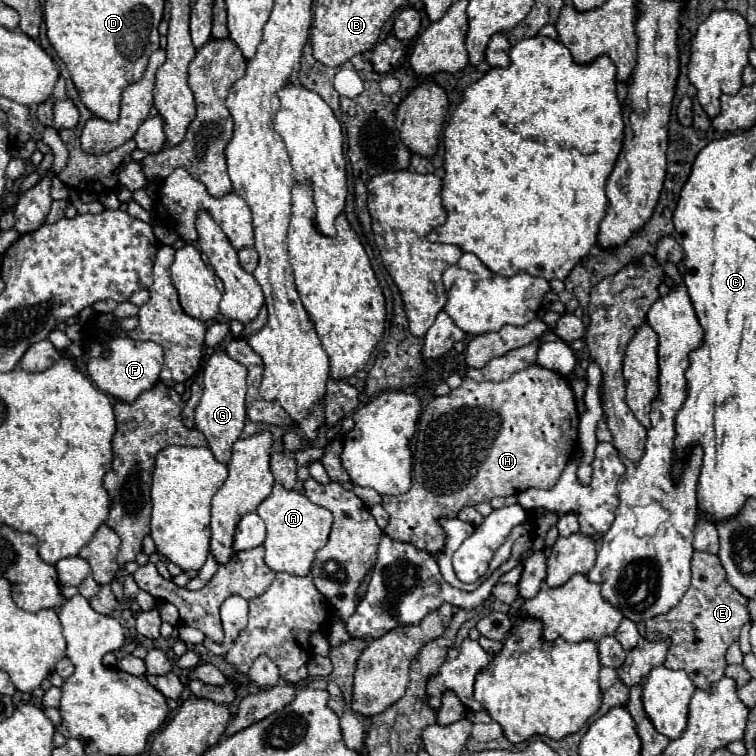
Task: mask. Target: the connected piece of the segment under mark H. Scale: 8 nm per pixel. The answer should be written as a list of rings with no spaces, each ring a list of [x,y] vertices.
[[[529,366],[525,370],[519,370],[515,372],[511,378],[507,380],[501,380],[501,382],[475,382],[471,378],[463,378],[463,384],[455,390],[455,392],[449,394],[449,396],[437,396],[433,398],[423,414],[421,414],[421,420],[419,420],[419,426],[417,426],[417,436],[415,436],[415,456],[413,456],[413,486],[409,492],[405,494],[399,494],[399,496],[383,496],[383,502],[381,506],[387,510],[389,514],[389,524],[385,528],[385,534],[391,536],[393,540],[399,540],[399,542],[409,542],[413,546],[417,546],[419,550],[425,550],[429,554],[437,554],[443,546],[445,546],[445,532],[441,530],[439,526],[439,518],[455,518],[457,512],[463,508],[463,506],[477,506],[481,502],[491,502],[491,498],[495,496],[509,496],[509,494],[519,494],[523,490],[529,490],[529,488],[543,488],[543,490],[551,490],[555,486],[555,482],[559,480],[563,468],[567,466],[567,462],[571,460],[573,452],[577,450],[577,426],[579,426],[579,412],[577,412],[577,404],[575,404],[575,398],[573,398],[573,390],[569,388],[569,382],[559,376],[557,372],[553,370],[545,370],[543,366]]]

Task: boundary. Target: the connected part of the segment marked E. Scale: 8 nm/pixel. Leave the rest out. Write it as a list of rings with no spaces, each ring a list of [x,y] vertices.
[[[695,552],[693,554],[693,580],[689,590],[683,594],[681,602],[669,610],[669,614],[659,614],[645,622],[647,640],[665,640],[671,638],[671,648],[665,660],[667,668],[681,668],[689,674],[697,688],[707,688],[713,682],[719,682],[725,674],[725,650],[731,642],[739,640],[743,624],[749,622],[747,598],[737,594],[725,578],[725,568],[721,566],[715,554]]]

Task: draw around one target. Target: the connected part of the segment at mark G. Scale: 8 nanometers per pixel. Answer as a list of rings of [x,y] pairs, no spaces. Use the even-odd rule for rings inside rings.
[[[225,350],[215,352],[203,370],[203,396],[195,410],[195,428],[201,430],[209,442],[213,456],[227,464],[231,458],[231,446],[241,436],[246,420],[245,398],[247,393],[247,370],[233,360]]]

